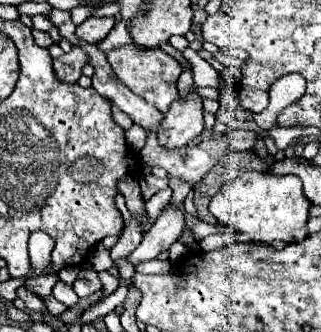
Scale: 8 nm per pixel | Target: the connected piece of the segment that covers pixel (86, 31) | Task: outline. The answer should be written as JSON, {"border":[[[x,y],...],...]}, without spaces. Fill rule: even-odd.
{"border":[[[88,17],[84,23],[80,23],[76,27],[76,37],[80,41],[86,41],[86,43],[102,41],[110,33],[110,29],[114,27],[114,23],[116,23],[114,17],[102,17],[102,19]]]}

